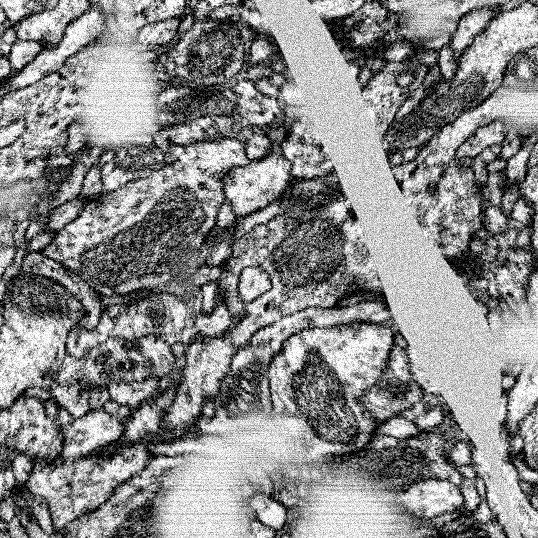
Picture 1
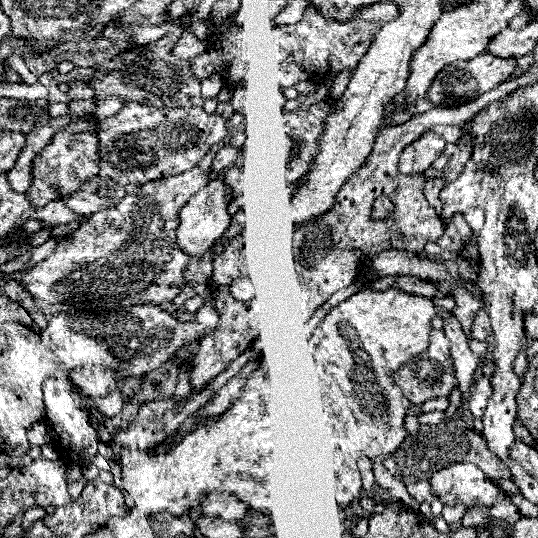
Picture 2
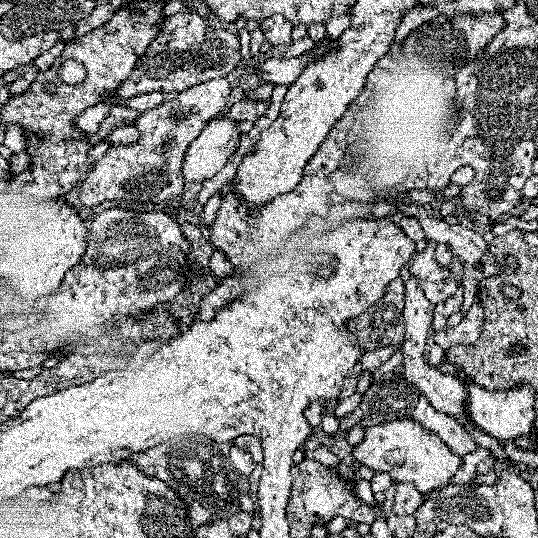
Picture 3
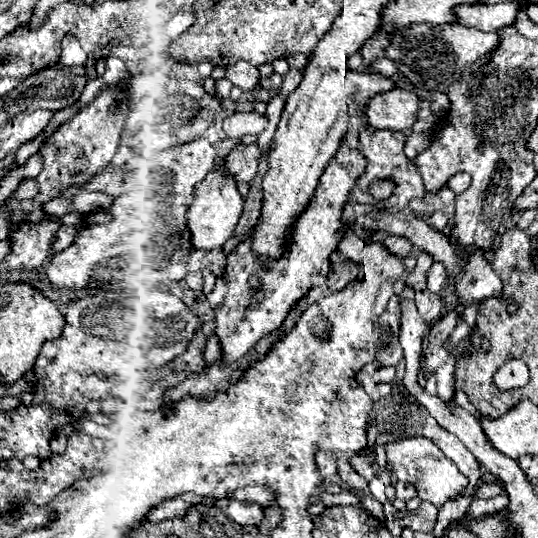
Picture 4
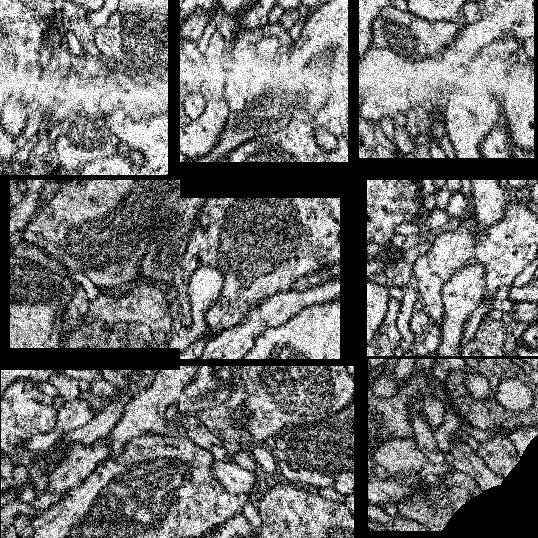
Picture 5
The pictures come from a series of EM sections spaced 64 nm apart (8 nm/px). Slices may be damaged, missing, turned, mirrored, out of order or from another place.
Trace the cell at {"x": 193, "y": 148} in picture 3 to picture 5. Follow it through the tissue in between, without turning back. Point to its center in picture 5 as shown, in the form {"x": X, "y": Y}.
{"x": 196, "y": 140}

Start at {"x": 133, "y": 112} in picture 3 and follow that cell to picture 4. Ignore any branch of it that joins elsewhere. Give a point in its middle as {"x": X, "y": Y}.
{"x": 85, "y": 203}

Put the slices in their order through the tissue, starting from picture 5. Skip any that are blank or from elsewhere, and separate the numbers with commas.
5, 1, 2, 4, 3

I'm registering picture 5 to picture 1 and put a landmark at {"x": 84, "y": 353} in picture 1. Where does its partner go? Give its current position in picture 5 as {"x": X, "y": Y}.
{"x": 76, "y": 328}

